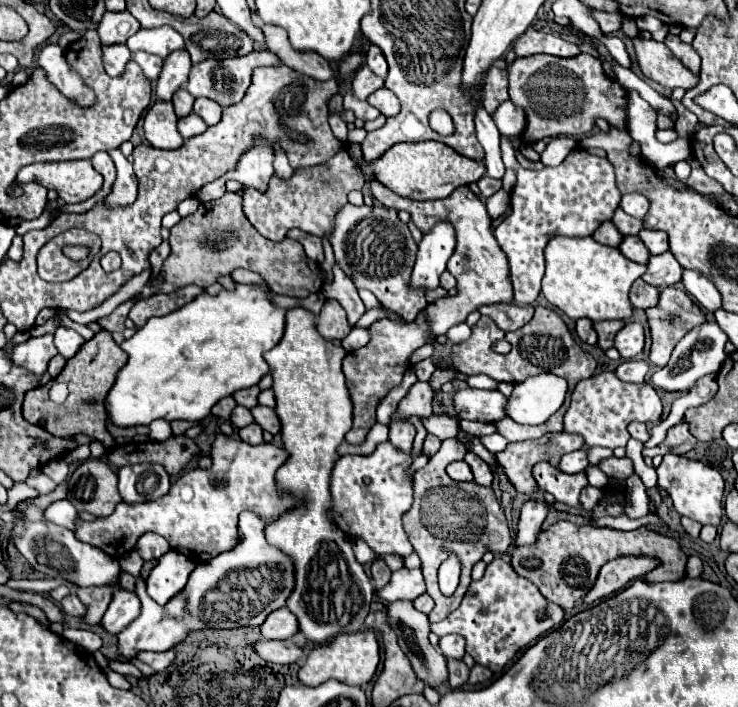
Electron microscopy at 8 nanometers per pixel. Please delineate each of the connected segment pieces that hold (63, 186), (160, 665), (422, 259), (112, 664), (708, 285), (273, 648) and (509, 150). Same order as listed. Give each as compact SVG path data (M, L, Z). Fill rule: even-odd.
M47 161L33 163L19 171L17 183L41 183L47 189L59 193L65 203L81 203L93 197L103 187L103 175L99 175L91 161Z
M173 649L167 651L167 653L149 653L149 651L137 653L137 659L143 661L143 663L147 663L147 665L151 665L155 671L163 671L173 661L173 657L175 657Z
M437 223L419 243L417 261L409 279L411 289L433 291L439 287L439 277L447 267L447 259L455 249L455 229L449 223Z
M110 660L108 667L122 675L132 675L135 678L146 678L145 675L133 664L130 662L119 662L116 660Z
M683 271L683 279L681 279L683 287L687 289L689 295L693 295L697 299L697 303L707 309L707 311L717 311L721 307L721 295L715 289L715 285L699 271Z
M259 639L251 645L251 649L265 661L271 661L271 663L295 663L303 651L301 647L293 645L291 641L283 639L283 641L265 641L265 639Z
M507 137L501 141L501 156L506 168L515 169L517 173L517 183L511 191L511 203L509 203L509 213L501 219L501 223L495 227L495 239L505 251L509 259L509 269L511 269L511 283L515 291L515 301L513 303L533 303L541 291L541 277L545 272L545 257L543 249L551 237L565 235L565 237L585 237L591 235L599 223L601 223L601 163L609 163L603 157L595 157L589 151L577 147L573 149L565 161L557 167L545 167L541 171L529 171L519 165L515 154L515 149Z

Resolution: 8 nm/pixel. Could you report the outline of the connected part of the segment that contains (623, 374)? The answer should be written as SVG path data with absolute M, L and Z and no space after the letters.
M623 361L617 369L615 375L621 381L631 381L631 383L643 383L647 377L649 365L645 361Z

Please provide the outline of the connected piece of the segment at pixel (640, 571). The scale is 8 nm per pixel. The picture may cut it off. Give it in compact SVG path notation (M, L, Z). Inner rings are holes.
M627 555L627 557L619 557L619 559L609 561L609 563L605 563L601 567L595 585L583 597L583 603L585 605L593 605L599 599L615 595L623 587L627 587L631 581L641 579L643 575L647 575L655 567L657 567L657 563L651 557L633 557L633 555Z

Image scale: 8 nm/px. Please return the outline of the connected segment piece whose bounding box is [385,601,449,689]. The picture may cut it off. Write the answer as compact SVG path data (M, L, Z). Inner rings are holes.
M399 601L399 603L387 603L385 607L387 611L387 623L391 625L391 629L395 631L397 639L399 639L399 647L405 651L405 655L409 657L411 661L411 667L415 671L415 675L429 687L437 689L439 685L447 683L447 677L449 677L449 671L447 671L447 659L437 653L433 649L433 645L429 643L429 621L427 621L427 615L417 611L413 607L413 603L407 603L407 601Z

